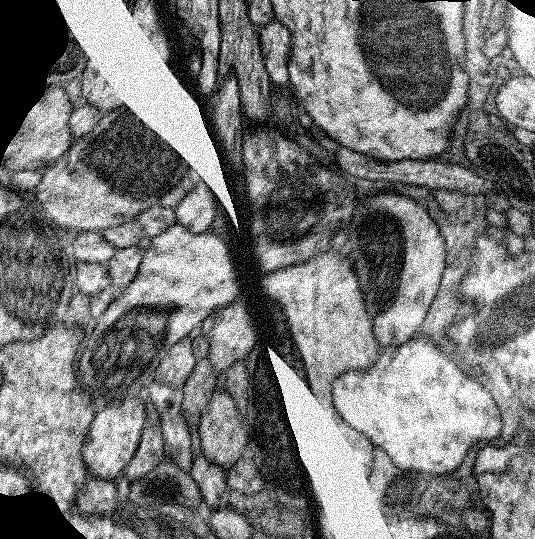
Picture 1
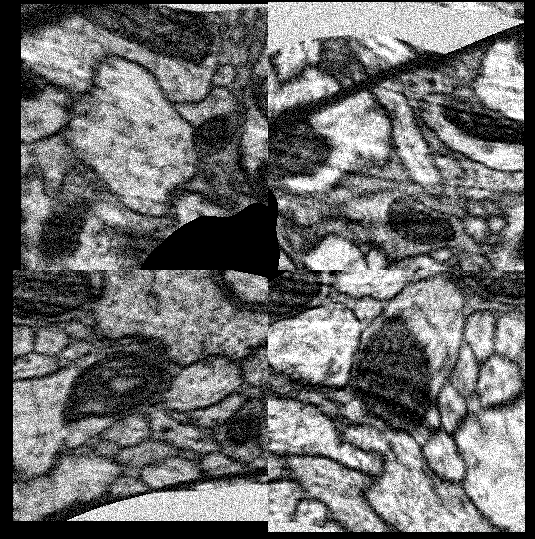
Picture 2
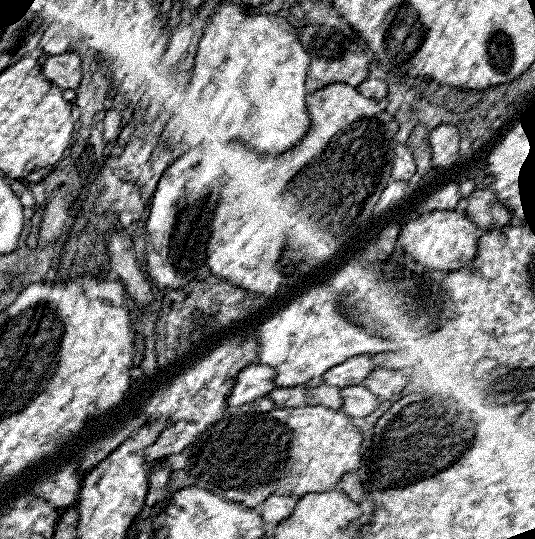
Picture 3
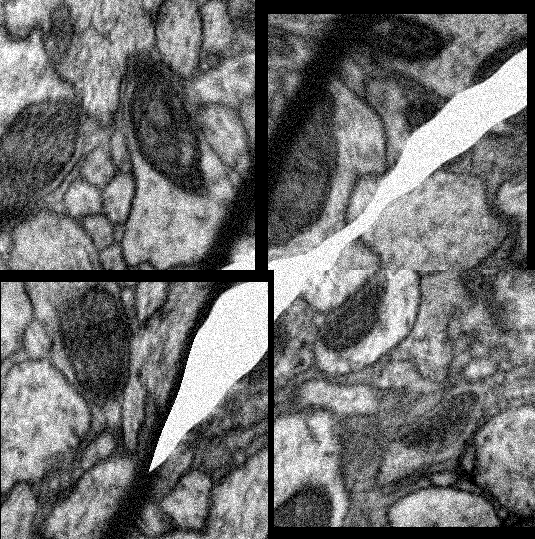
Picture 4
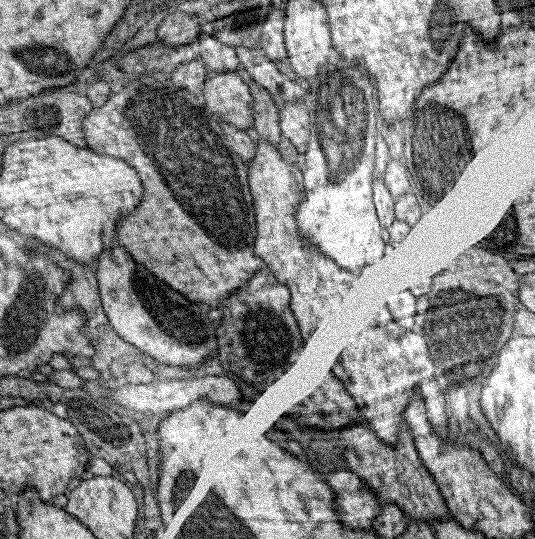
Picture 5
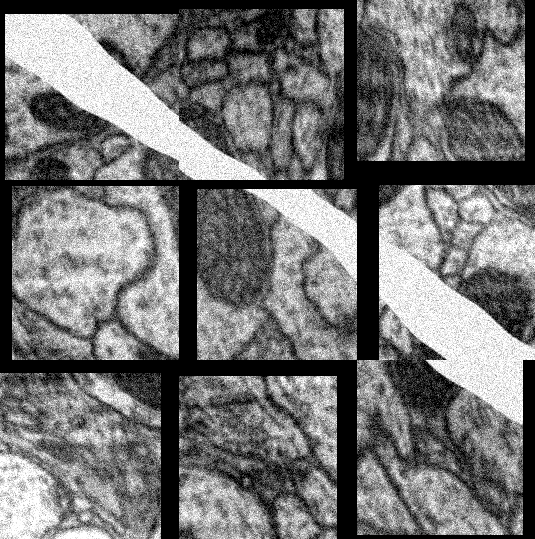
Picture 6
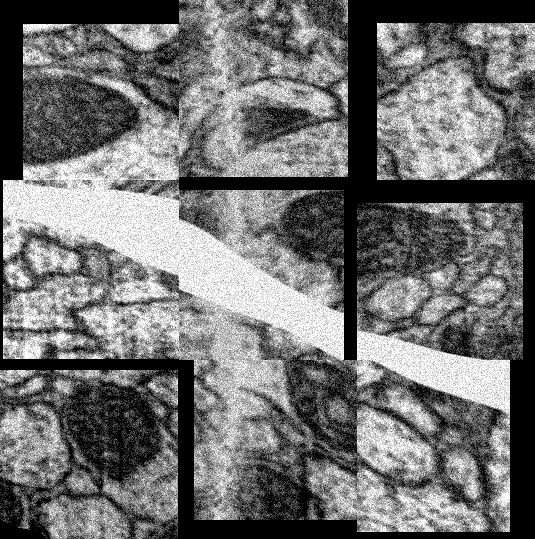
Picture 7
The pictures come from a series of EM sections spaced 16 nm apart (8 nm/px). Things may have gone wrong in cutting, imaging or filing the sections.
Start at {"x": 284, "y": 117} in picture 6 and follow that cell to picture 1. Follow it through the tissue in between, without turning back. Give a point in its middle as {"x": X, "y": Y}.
{"x": 200, "y": 384}

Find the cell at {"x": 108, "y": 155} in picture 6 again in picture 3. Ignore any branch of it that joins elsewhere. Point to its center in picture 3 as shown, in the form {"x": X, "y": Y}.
{"x": 375, "y": 90}

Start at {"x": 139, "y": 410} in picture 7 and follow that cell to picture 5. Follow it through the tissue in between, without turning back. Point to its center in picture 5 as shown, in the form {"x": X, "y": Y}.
{"x": 475, "y": 292}

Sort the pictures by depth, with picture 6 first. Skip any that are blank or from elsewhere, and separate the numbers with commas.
6, 3, 4, 7, 2, 5, 1

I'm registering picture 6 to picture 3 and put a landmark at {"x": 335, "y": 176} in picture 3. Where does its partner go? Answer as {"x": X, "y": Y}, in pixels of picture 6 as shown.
{"x": 205, "y": 208}

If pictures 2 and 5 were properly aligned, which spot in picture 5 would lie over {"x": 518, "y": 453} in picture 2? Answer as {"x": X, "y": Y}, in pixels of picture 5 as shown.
{"x": 354, "y": 209}

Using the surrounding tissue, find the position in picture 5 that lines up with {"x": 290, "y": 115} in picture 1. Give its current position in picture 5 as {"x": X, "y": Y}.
{"x": 314, "y": 448}

